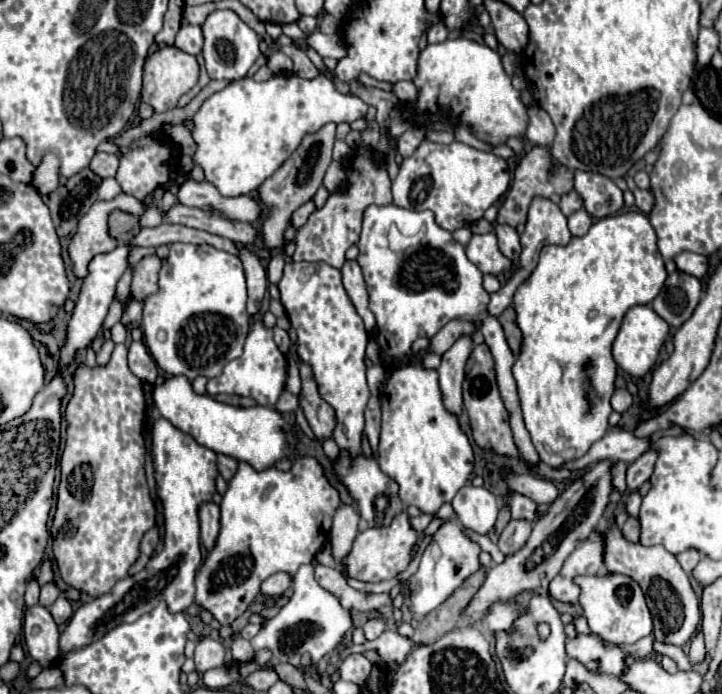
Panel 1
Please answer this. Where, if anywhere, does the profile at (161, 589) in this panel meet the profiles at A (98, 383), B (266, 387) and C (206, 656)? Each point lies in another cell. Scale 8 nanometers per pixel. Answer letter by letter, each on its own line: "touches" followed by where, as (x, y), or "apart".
A: touches (111, 589)
B: apart
C: apart

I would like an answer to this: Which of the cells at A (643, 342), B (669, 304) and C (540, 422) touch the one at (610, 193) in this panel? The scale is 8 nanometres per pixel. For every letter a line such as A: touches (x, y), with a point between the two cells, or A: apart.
A: apart
B: apart
C: touches (610, 215)

